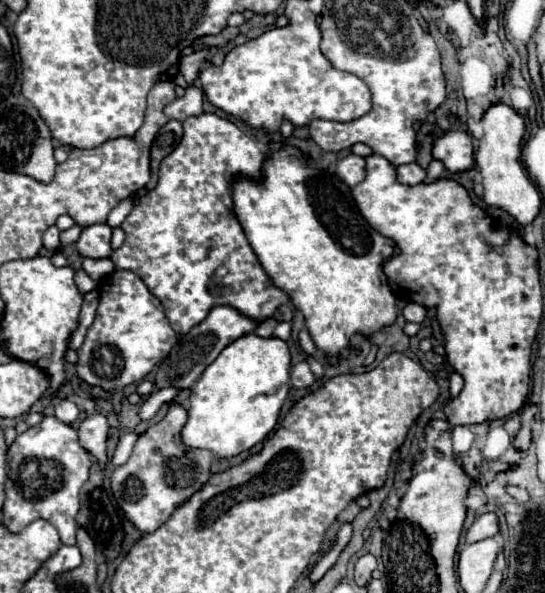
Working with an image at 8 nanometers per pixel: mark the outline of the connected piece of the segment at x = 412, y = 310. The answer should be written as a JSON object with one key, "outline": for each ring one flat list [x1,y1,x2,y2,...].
{"outline":[[407,303,403,309,401,309,401,315,405,317,405,321,415,321,415,323,421,323,425,319,425,307,417,305,417,303]]}

